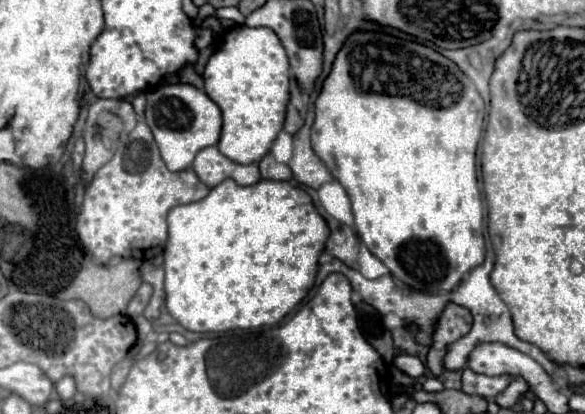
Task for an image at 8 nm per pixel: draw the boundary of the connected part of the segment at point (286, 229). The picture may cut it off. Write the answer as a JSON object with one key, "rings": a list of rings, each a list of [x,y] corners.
{"rings":[[[225,179],[217,187],[209,191],[207,197],[195,203],[187,205],[177,205],[169,211],[167,215],[167,225],[169,225],[169,239],[165,245],[165,287],[167,287],[167,311],[189,331],[197,333],[217,333],[217,331],[229,331],[229,329],[251,329],[251,327],[261,327],[261,325],[275,325],[283,317],[293,311],[309,293],[309,289],[315,283],[317,267],[319,267],[319,255],[325,249],[325,243],[329,239],[329,227],[325,219],[319,215],[315,209],[309,193],[301,187],[291,185],[289,181],[271,181],[271,179],[261,179],[255,185],[241,187],[233,179]]]}

